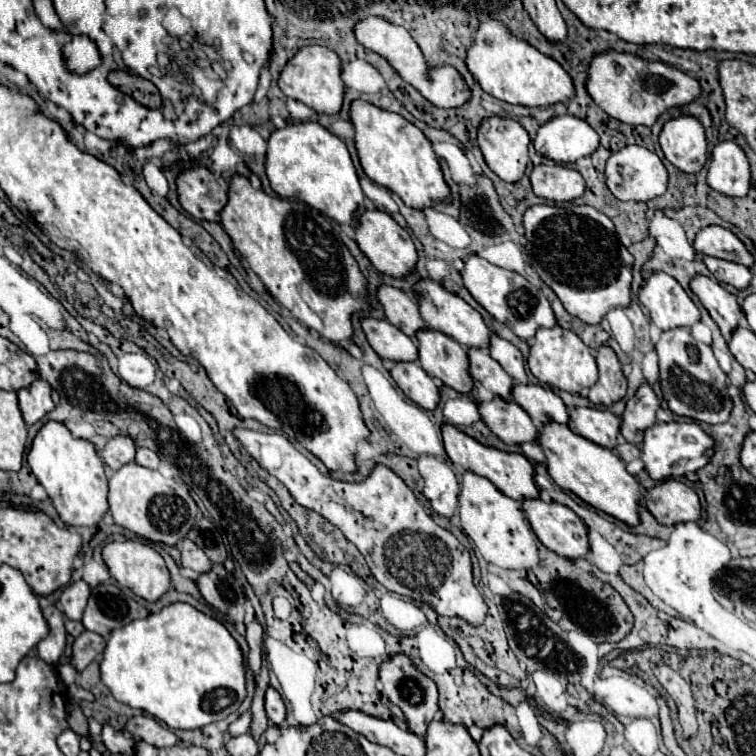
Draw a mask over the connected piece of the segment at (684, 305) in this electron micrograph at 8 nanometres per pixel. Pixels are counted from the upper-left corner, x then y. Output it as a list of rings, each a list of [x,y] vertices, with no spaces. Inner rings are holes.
[[[653,271],[643,281],[639,287],[639,305],[663,331],[669,331],[671,327],[691,327],[699,321],[699,309],[683,287],[667,273]]]

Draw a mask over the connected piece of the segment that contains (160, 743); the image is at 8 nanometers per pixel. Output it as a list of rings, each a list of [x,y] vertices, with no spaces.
[[[139,715],[139,717],[129,719],[125,729],[131,731],[137,739],[143,739],[155,747],[171,747],[171,745],[177,745],[181,741],[171,729],[161,725],[151,715]]]

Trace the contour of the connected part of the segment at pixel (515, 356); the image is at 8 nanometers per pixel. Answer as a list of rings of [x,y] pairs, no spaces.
[[[491,333],[491,339],[489,339],[489,355],[517,381],[517,383],[527,383],[527,373],[523,369],[523,355],[521,351],[501,339],[497,333]]]

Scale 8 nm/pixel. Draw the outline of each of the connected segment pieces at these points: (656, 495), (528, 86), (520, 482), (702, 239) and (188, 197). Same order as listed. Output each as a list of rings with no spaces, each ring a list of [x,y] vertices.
[[[675,479],[663,481],[647,491],[645,505],[661,525],[699,521],[701,505],[697,493]]]
[[[489,19],[475,29],[475,41],[467,49],[465,63],[485,93],[513,105],[541,107],[567,101],[573,95],[571,77],[555,59],[519,39],[515,31],[495,19]]]
[[[449,423],[441,425],[441,433],[443,433],[443,441],[445,441],[445,451],[455,467],[475,471],[477,475],[491,479],[491,483],[495,483],[495,487],[499,487],[499,491],[503,491],[511,499],[521,501],[525,497],[539,497],[539,491],[533,483],[533,465],[521,453],[507,453],[507,451],[499,451],[495,447],[481,445],[477,439],[465,435],[461,429],[457,429],[455,425],[449,425]]]
[[[717,225],[705,227],[703,231],[699,231],[693,243],[695,243],[695,249],[703,255],[743,263],[745,267],[753,267],[755,263],[755,257],[749,253],[745,243],[725,227],[717,227]]]
[[[191,167],[185,169],[177,175],[177,197],[179,203],[183,205],[183,209],[187,213],[191,213],[197,219],[207,219],[207,221],[215,221],[221,207],[227,203],[227,183],[217,179],[213,171],[209,171],[207,167]]]

